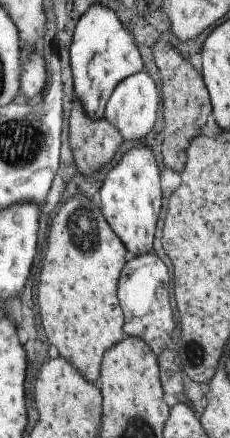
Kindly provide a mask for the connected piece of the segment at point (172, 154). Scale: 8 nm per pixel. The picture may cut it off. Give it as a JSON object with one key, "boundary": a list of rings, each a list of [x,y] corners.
{"boundary":[[[159,38],[156,40],[153,50],[153,61],[159,72],[161,82],[161,95],[159,95],[159,107],[163,107],[164,130],[163,140],[159,153],[163,165],[175,173],[179,173],[185,165],[185,150],[191,138],[202,135],[202,127],[206,119],[211,117],[210,97],[208,96],[201,74],[197,73],[188,60],[181,58],[177,49],[167,41]]]}

